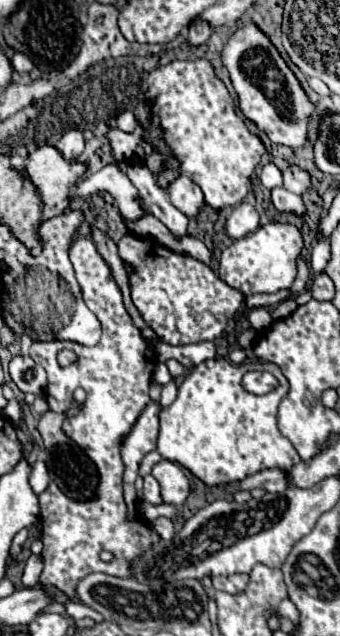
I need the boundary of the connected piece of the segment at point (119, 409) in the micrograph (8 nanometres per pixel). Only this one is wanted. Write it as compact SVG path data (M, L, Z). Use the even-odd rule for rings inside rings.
M78 236L70 246L70 260L76 272L76 280L82 288L86 306L98 316L102 324L102 338L96 346L80 346L66 340L34 340L28 348L28 356L42 364L48 372L48 404L52 412L68 412L72 406L74 390L84 388L86 400L78 414L64 420L64 434L72 438L96 464L100 472L100 486L92 502L74 502L64 496L54 482L40 494L40 526L42 526L42 562L44 570L40 576L42 586L54 586L74 600L74 588L78 580L92 572L104 572L112 576L130 576L128 562L150 548L158 534L140 520L126 522L126 504L122 498L122 472L124 464L120 458L120 442L130 432L134 420L150 402L148 386L152 380L152 368L156 362L154 348L142 338L134 326L130 314L124 308L122 292L116 280L110 276L110 266L96 250L92 240ZM68 348L76 354L76 362L68 368L56 366L58 350ZM100 550L114 554L112 562L100 560Z

